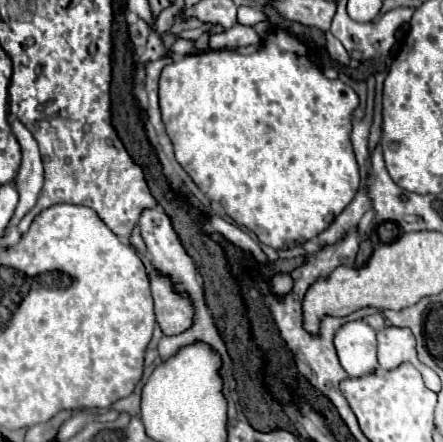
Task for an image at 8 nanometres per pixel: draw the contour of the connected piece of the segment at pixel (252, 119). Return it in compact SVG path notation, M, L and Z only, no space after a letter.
M270 27L268 33L262 39L260 51L252 55L238 55L230 51L216 51L216 53L204 53L204 55L190 55L182 57L178 61L172 61L162 69L159 80L159 105L162 113L162 121L166 125L166 133L174 145L176 161L184 167L184 171L192 177L192 181L200 187L200 191L222 205L226 215L236 223L244 225L250 231L258 235L258 239L274 249L288 249L290 245L300 245L312 237L316 237L320 231L324 231L334 217L338 217L344 207L354 199L358 187L360 187L360 173L358 163L354 159L350 131L352 131L352 113L358 107L360 99L352 87L342 83L340 79L332 81L326 79L322 73L322 67L314 61L312 45L306 41L300 41L296 35L288 33L286 29Z

